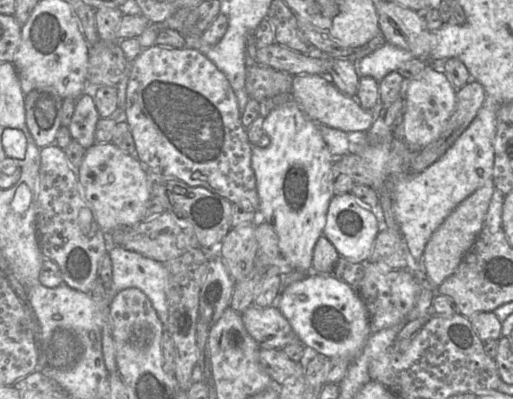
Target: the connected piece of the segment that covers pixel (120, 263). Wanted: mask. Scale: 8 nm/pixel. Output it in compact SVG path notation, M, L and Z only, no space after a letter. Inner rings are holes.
M110 246L108 253L112 263L112 283L110 287L107 288L109 298L112 299L118 292L127 288L140 289L148 297L153 308L155 309L163 325L163 332L164 332L164 327L167 330L168 306L167 306L167 299L166 299L166 286L168 283L168 271L164 263L145 257L140 253L126 250L121 246Z

